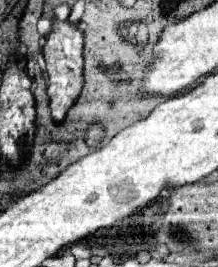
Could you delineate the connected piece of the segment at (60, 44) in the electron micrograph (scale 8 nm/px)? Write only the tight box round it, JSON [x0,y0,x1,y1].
[42,19,84,123]

